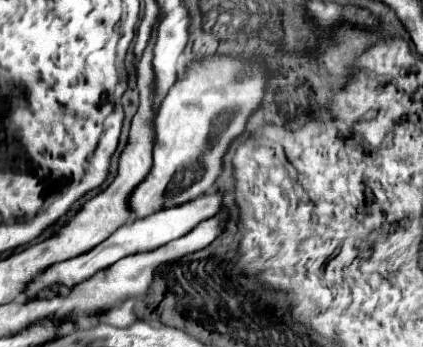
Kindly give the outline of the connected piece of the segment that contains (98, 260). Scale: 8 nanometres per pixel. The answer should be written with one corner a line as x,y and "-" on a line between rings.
207,193
207,195
201,195
201,197
193,199
193,201
189,201
189,203
183,203
183,205
177,205
177,207
169,207
169,209
161,209
161,211
149,215
149,217
143,217
143,219
133,219
133,221
125,223
123,227
119,227
109,239
105,239
103,243
99,243
91,251
87,251
87,253
83,253
83,255
79,255
75,259
69,259
69,261
63,261
63,263
57,263
53,267
49,267
45,273
41,273
25,289
25,295
27,297
39,295
39,293
43,293
47,287
51,287
55,283
63,283
65,289
71,289
79,281
85,281
87,277
93,277
97,271
101,271
105,267
111,267
115,261
119,261
119,259
123,259
127,255
153,251
153,249
157,249
161,245
167,245
169,241
175,241
175,239
187,235
193,227
197,227
207,217
213,217
215,213
219,213
221,201
223,201
221,193

